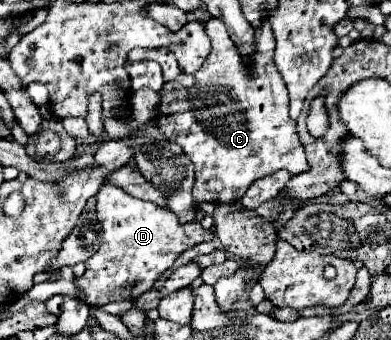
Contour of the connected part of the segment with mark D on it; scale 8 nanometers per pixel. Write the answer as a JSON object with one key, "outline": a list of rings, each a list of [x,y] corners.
{"outline":[[[112,183],[100,187],[96,215],[102,225],[102,243],[94,257],[86,261],[86,273],[76,279],[82,301],[94,305],[138,299],[154,287],[160,273],[172,267],[182,251],[214,239],[212,229],[204,229],[196,221],[182,225],[170,209],[136,199]]]}

